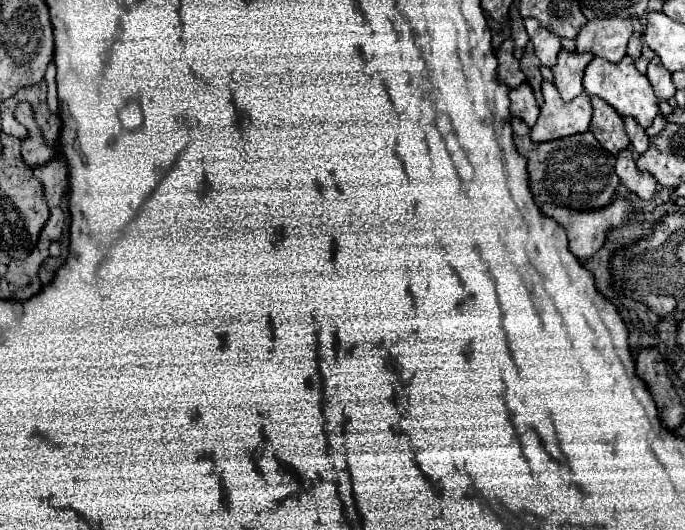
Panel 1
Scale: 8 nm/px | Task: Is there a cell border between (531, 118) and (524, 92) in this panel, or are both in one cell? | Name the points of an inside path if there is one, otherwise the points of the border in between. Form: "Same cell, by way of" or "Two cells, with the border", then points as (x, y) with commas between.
Same cell, by way of (531, 112)

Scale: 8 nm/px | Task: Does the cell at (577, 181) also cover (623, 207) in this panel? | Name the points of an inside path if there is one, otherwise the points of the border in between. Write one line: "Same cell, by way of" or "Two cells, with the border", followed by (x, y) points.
Two cells, with the border (540, 204), (552, 203), (575, 210), (604, 209), (615, 197)

